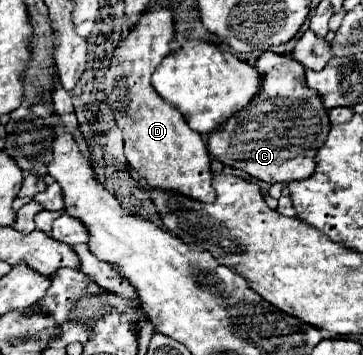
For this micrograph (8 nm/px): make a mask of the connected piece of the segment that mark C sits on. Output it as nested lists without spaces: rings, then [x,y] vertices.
[[[264,52],[256,60],[256,70],[262,74],[262,86],[256,94],[258,102],[282,98],[284,104],[280,104],[272,112],[256,114],[256,98],[252,98],[246,108],[238,110],[210,134],[208,150],[222,164],[244,170],[246,174],[270,184],[304,180],[316,170],[314,156],[326,142],[326,136],[330,132],[330,120],[328,110],[324,108],[324,100],[316,90],[310,90],[306,86],[304,66],[290,54]]]

